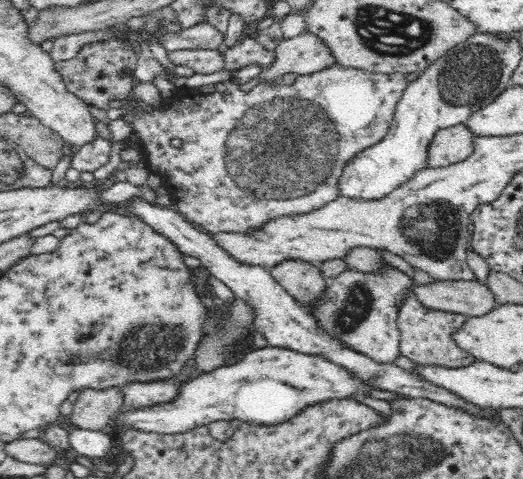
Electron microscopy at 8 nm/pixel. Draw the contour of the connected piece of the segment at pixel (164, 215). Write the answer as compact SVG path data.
M132 200L126 205L126 211L148 224L158 233L171 239L172 243L175 243L184 255L200 259L201 265L206 267L213 277L225 283L238 298L248 303L248 306L254 310L253 324L266 337L270 346L294 350L305 355L324 357L327 361L346 368L354 378L358 378L364 386L370 386L370 389L392 391L400 396L410 398L426 398L446 407L458 408L466 414L476 416L476 418L488 418L488 420L498 422L496 409L478 407L473 403L468 403L459 395L434 385L415 372L406 371L393 364L377 363L368 356L360 354L359 351L354 351L347 343L326 331L309 310L302 307L294 297L278 284L268 268L261 265L240 263L225 249L222 249L212 235L188 222L176 211L171 211L171 208L167 209L158 204L152 205L142 200Z

